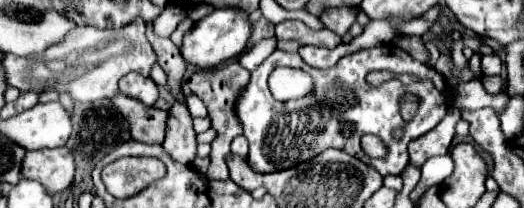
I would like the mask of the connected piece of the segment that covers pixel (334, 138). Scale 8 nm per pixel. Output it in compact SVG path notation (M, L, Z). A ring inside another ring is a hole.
M378 45L372 49L360 49L352 55L342 57L330 69L308 67L296 51L294 53L274 51L262 65L258 65L256 71L252 71L250 83L240 91L240 95L234 103L234 111L244 129L244 137L250 143L248 165L256 173L282 171L282 169L294 167L306 159L312 159L314 155L318 155L320 151L324 151L328 147L336 147L336 149L350 153L352 157L358 157L360 161L372 165L376 171L380 171L380 175L400 175L404 171L404 167L408 165L408 151L406 151L408 143L412 139L428 133L430 129L434 129L440 123L440 119L444 117L444 111L446 111L446 97L442 91L444 87L446 87L446 83L444 83L442 75L438 75L432 67L412 59L406 51L398 51L394 45ZM278 65L306 69L316 83L316 91L308 99L296 99L296 101L286 101L286 103L276 101L272 97L266 81L268 81L268 75L272 73L272 69L276 69ZM382 69L394 71L396 77L382 83L380 87L368 85L366 75L370 71L382 71ZM402 73L418 75L422 81L414 83L414 85L402 85L398 79L398 75L402 75ZM406 93L412 93L412 95L416 95L416 99L422 99L422 101L420 101L414 117L406 123L404 141L394 143L392 129L402 125L400 99ZM324 95L328 95L328 105L322 103L322 99L326 99ZM330 105L338 105L338 117L324 115L318 111L320 107L330 107ZM362 133L380 133L380 139L388 149L384 159L382 157L372 159L362 151L362 147L360 147Z

